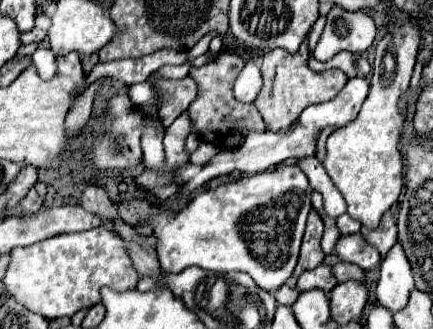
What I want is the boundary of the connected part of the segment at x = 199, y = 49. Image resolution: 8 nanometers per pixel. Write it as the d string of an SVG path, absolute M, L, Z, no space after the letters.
M210 32L205 35L193 48L188 51L189 58L193 59L207 53L210 41L216 36L218 36L216 32Z

